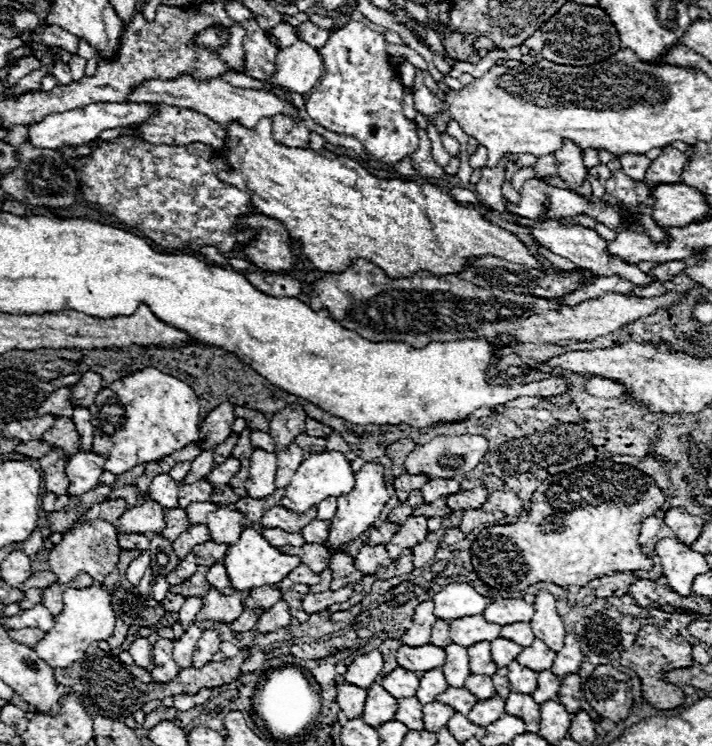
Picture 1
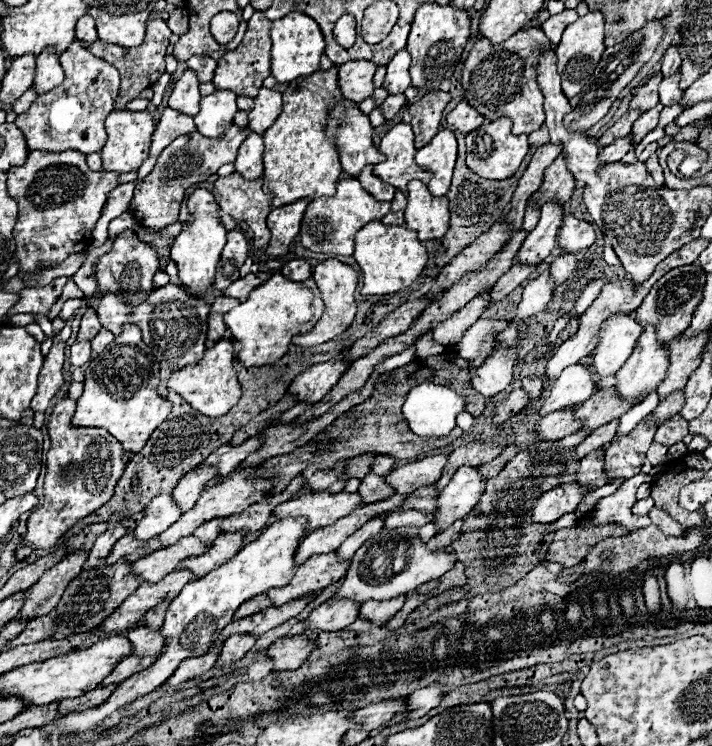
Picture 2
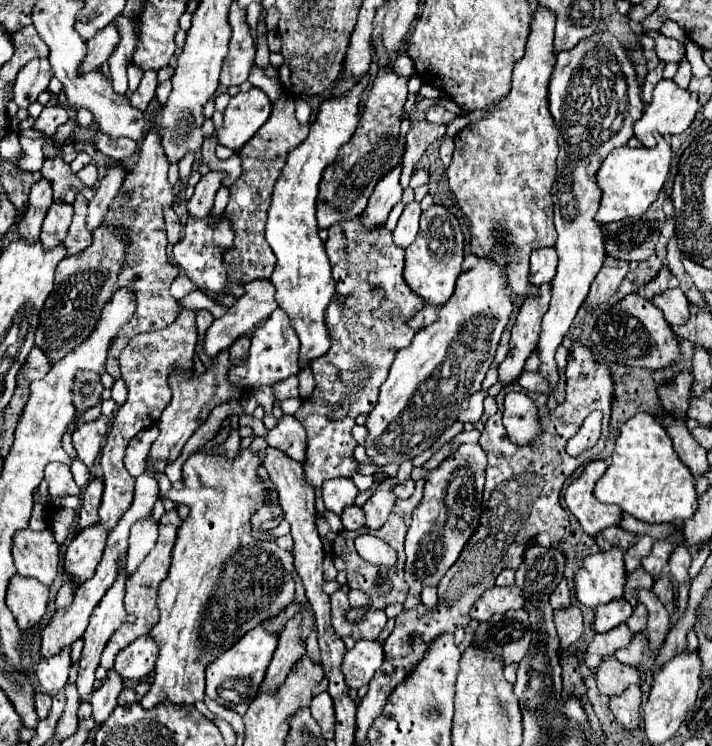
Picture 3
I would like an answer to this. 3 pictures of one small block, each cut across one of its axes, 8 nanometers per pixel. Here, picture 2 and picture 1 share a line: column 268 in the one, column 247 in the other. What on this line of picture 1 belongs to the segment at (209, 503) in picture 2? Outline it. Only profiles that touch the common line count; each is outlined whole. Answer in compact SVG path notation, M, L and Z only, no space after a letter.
M260 448L254 450L250 458L250 478L246 480L246 490L250 498L264 498L276 490L276 462L276 452L264 452Z

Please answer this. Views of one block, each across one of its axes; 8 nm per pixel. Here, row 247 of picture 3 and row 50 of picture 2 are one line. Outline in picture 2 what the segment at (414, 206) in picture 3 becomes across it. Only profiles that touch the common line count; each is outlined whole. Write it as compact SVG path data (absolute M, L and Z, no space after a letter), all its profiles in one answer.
M406 48L398 50L396 56L390 60L386 80L384 80L384 88L390 94L400 94L410 86L410 72L408 72L410 64L412 64L412 56Z

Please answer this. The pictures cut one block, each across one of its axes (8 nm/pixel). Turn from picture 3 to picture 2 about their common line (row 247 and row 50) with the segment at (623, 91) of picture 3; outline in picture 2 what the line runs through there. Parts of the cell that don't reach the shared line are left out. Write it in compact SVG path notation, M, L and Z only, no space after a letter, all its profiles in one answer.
M598 10L588 12L586 16L580 16L574 24L570 24L564 30L562 40L556 46L554 54L556 54L556 68L558 68L558 74L562 78L562 90L568 98L576 96L582 90L586 80L592 76L604 48L606 48L604 46L604 16Z

